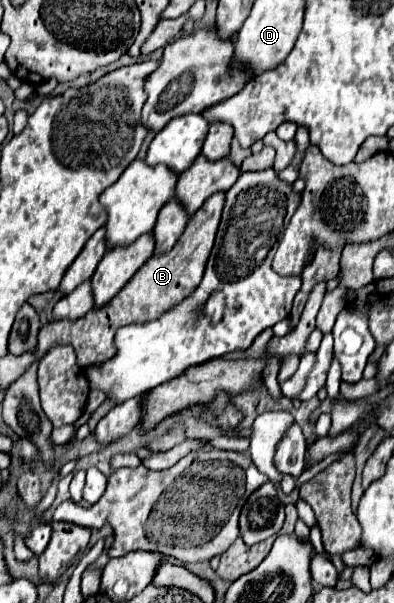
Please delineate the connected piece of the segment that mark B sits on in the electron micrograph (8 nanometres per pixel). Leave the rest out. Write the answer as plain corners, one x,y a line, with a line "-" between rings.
217,192
211,198
205,200
201,210
191,218
189,226
185,228
181,240
165,254
153,254
137,272
135,276
123,286
123,290
105,306
93,308
79,320
57,320
41,328
39,332
39,344
37,344
37,358
41,358
51,344
71,344
77,352
79,366
89,364
101,364
115,356
115,332
121,326
133,324
133,322
145,322
151,320
151,316
157,316
161,312
167,312
173,308
173,304
179,304
197,284
201,282
205,262
209,258
209,252
213,248
217,224
221,220
221,208
225,204
225,192

